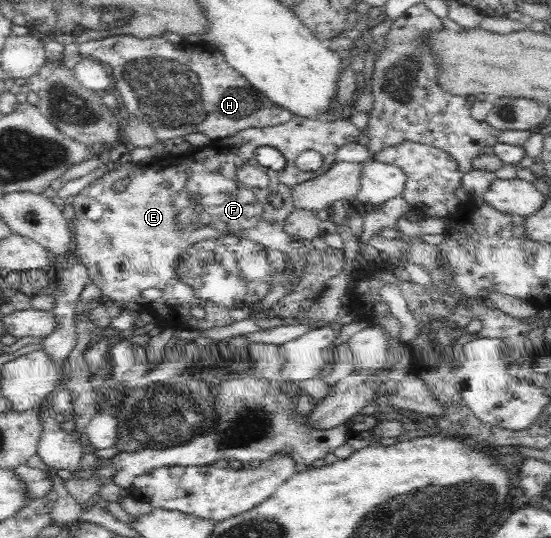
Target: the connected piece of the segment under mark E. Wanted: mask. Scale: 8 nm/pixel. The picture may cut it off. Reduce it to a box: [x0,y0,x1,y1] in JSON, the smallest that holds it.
[71,115,365,331]

